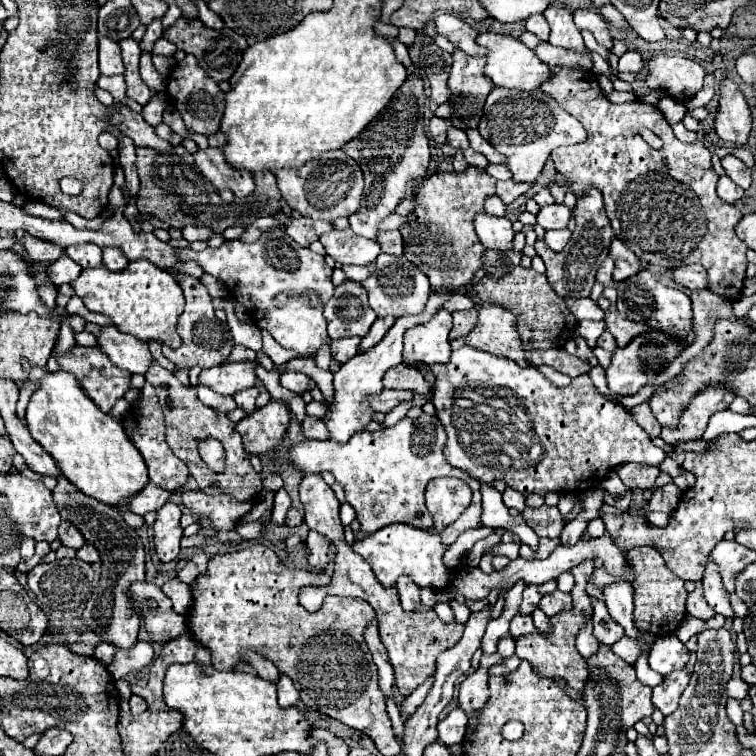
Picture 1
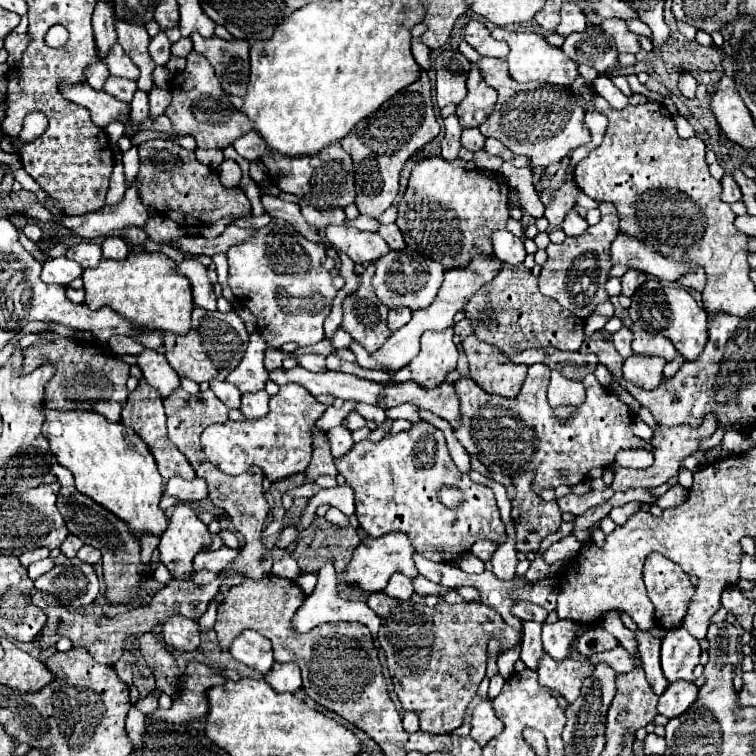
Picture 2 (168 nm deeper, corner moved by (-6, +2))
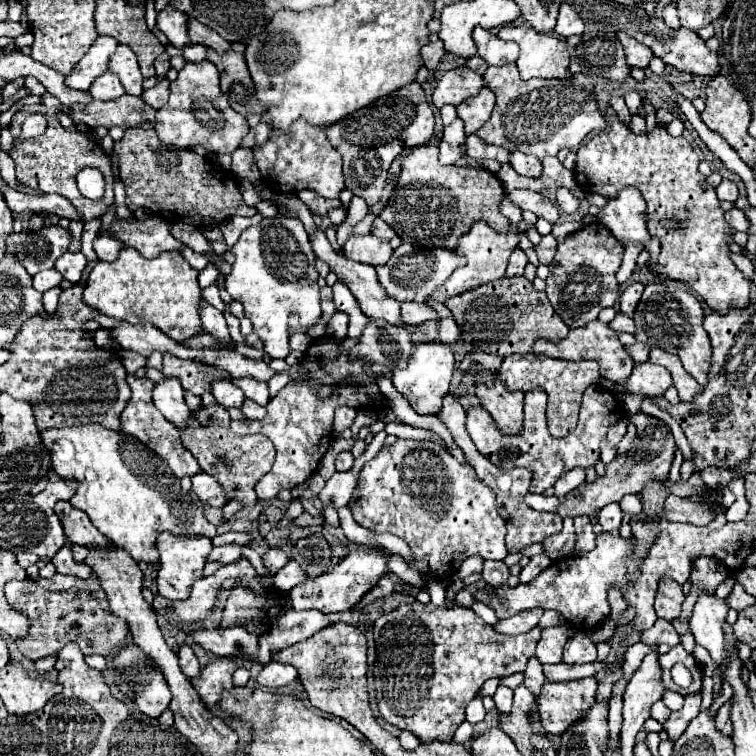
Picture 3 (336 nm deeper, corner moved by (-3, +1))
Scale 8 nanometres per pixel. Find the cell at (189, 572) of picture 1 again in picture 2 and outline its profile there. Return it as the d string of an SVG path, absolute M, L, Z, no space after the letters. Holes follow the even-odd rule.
M220 547L216 551L198 553L196 559L194 559L194 567L196 567L196 571L210 569L214 573L220 573L228 563L234 561L236 555L238 555L238 551L236 549L230 549L230 547Z

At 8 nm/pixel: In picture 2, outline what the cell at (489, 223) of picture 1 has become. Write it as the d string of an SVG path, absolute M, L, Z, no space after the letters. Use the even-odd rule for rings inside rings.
M494 231L492 233L492 243L494 243L494 255L508 265L520 265L526 257L524 243L514 237L510 231Z

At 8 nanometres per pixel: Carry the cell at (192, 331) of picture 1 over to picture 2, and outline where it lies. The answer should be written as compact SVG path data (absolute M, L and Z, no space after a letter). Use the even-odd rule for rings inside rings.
M198 307L192 311L192 327L188 335L178 337L174 333L164 333L162 339L168 363L176 369L180 377L188 377L196 383L212 379L224 381L226 375L232 369L236 369L236 365L242 361L248 347L248 331L236 311L220 313L220 311L204 311Z

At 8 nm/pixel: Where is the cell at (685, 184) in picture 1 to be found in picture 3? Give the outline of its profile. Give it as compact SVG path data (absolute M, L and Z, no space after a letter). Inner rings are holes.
M611 106L605 114L611 118L611 128L577 150L575 180L581 190L617 198L623 188L637 188L647 202L647 230L661 242L657 272L685 282L717 314L749 306L749 282L731 260L729 236L735 230L725 220L715 188L703 186L705 176L697 170L699 156L693 146L685 138L669 136L663 124L657 124L653 132L633 134Z

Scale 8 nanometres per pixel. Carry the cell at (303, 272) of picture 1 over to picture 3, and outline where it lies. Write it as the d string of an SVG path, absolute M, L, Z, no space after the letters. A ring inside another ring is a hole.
M273 216L263 218L257 226L249 226L231 248L235 254L235 262L231 272L225 276L225 288L233 300L239 300L245 308L245 316L253 324L253 332L263 340L265 352L271 358L285 358L287 356L287 340L289 340L289 318L291 314L299 316L303 332L311 330L321 318L321 300L319 300L319 284L317 284L317 268L315 268L315 254L309 246L309 236L299 218L285 218Z

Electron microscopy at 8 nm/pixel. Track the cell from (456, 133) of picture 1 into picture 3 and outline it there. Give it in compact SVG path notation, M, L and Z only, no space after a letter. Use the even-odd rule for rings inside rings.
M469 134L465 140L465 146L467 146L467 156L471 156L471 158L477 158L477 160L495 158L501 164L507 162L507 152L501 146L491 146L485 140L481 140L477 134Z

